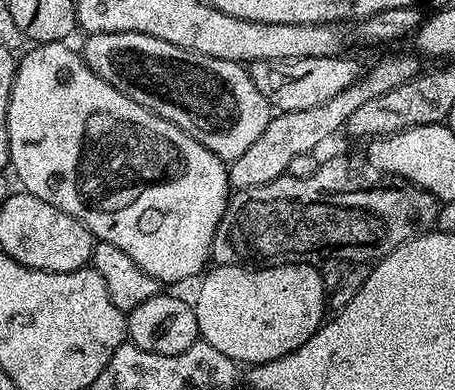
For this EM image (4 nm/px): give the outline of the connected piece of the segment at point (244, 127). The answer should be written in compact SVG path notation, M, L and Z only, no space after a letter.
M93 32L86 39L81 55L92 71L145 110L173 122L220 160L241 158L265 134L273 109L265 94L253 86L244 65L190 52L149 34Z

